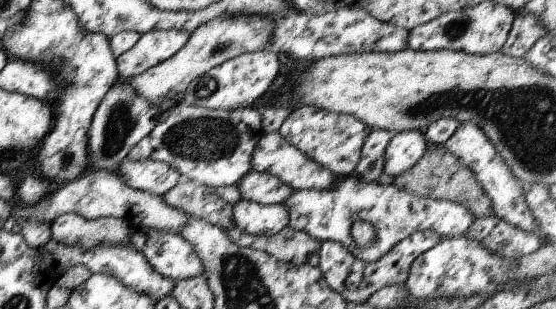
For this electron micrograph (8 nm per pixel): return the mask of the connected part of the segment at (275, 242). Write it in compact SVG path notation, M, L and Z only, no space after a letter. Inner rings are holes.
M289 226L270 236L270 247L252 247L263 250L275 259L293 266L309 263L310 255L321 249L322 242L305 232L292 230Z

